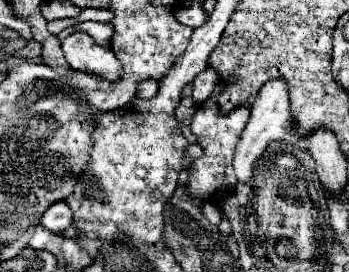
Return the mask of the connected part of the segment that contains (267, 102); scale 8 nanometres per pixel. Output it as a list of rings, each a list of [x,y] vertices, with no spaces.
[[[285,78],[269,80],[267,84],[261,86],[261,90],[255,96],[255,102],[251,106],[251,118],[241,134],[241,140],[237,142],[237,150],[233,158],[233,168],[235,168],[235,176],[239,182],[249,182],[253,178],[259,156],[275,140],[285,140],[289,144],[295,144],[299,140],[293,128],[291,114],[289,114],[289,90],[285,86]]]

